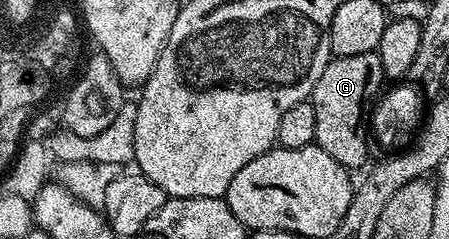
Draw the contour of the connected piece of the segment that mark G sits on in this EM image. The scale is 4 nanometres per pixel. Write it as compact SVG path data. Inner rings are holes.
M377 52L331 56L324 67L324 75L316 79L316 87L312 94L316 111L314 140L321 149L328 151L328 155L332 155L332 159L336 159L336 163L340 163L348 171L354 171L357 165L367 164L368 110L379 96L378 88L381 85L384 85L384 78Z

